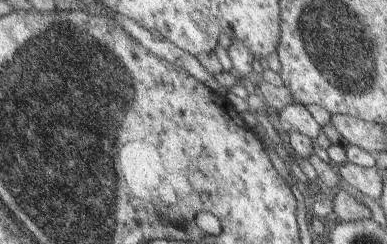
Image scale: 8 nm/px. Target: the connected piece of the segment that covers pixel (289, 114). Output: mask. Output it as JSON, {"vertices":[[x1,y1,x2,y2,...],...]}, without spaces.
{"vertices":[[301,103,287,107,280,113,276,123,288,134,297,131,314,141,320,136,320,130,322,131,312,112]]}

